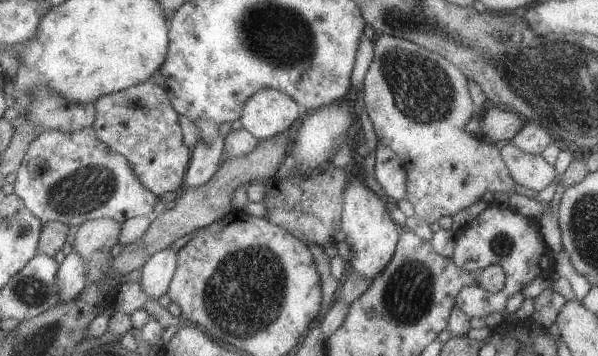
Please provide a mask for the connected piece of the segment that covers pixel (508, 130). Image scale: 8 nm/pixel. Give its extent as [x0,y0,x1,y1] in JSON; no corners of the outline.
[480,106,526,145]

